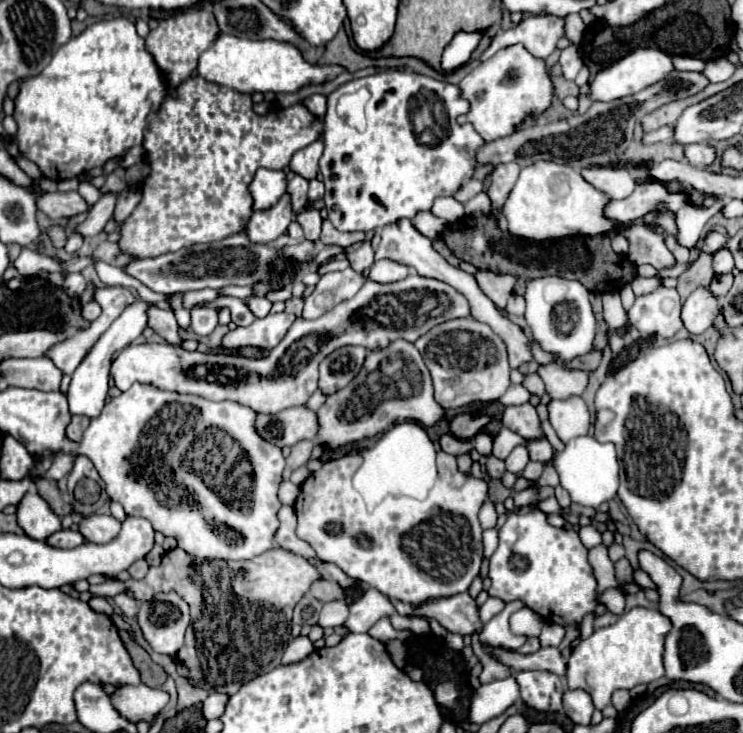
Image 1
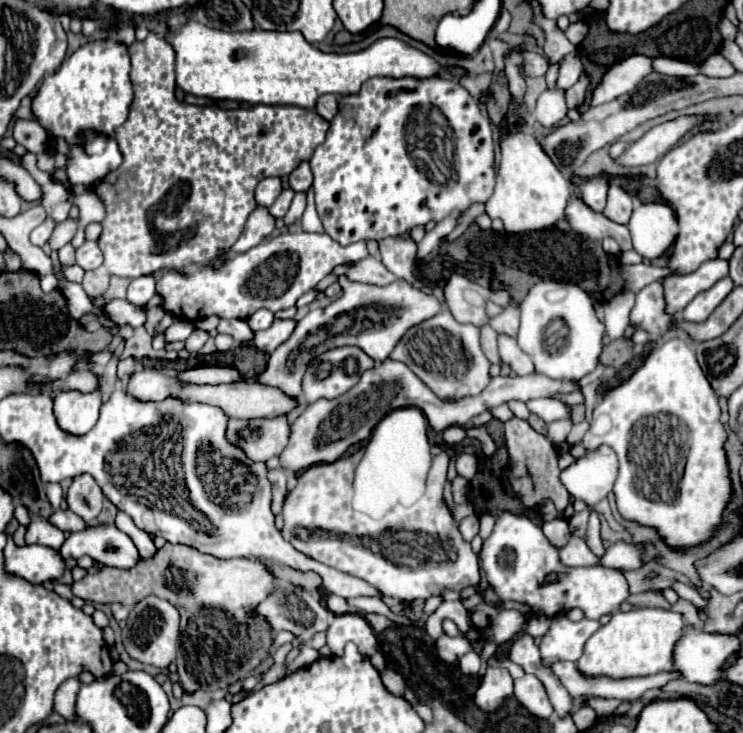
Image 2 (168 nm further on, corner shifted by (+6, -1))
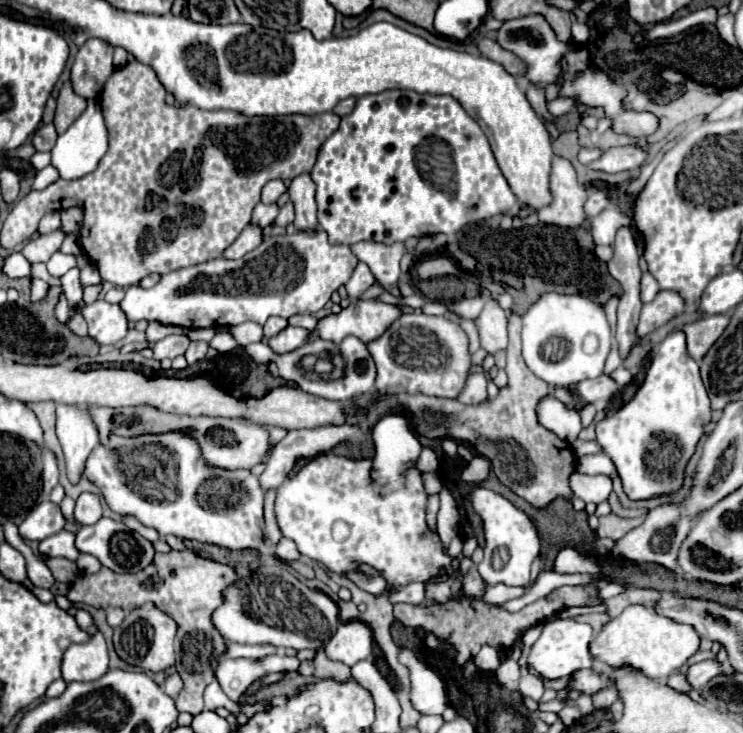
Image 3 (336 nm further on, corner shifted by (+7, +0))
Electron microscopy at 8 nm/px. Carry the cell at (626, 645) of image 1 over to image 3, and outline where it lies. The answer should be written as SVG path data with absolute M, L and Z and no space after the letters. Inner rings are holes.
M630 605L618 617L610 619L604 629L590 641L590 655L610 667L630 667L644 673L650 679L668 677L672 671L680 669L690 655L698 651L700 637L692 625L676 623L652 607Z

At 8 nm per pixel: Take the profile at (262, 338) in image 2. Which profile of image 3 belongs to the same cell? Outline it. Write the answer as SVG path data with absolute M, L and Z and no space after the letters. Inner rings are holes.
M288 325L278 335L274 335L274 337L268 339L268 347L276 355L282 355L282 353L288 353L288 351L298 349L300 345L306 343L306 339L308 339L308 329L300 329L300 327L290 327Z

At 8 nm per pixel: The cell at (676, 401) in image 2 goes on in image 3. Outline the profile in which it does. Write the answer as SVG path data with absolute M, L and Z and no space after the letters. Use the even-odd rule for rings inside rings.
M676 331L662 341L658 355L652 359L644 383L638 387L636 395L618 411L608 411L606 417L596 423L596 441L616 465L618 477L622 479L622 487L628 499L632 501L654 499L660 495L674 495L676 491L682 489L686 465L694 455L696 445L704 435L704 427L710 423L710 419L712 419L712 407L700 379L698 363L686 351L684 333Z

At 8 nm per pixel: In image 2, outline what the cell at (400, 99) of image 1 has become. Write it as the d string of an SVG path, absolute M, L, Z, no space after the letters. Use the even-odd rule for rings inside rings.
M373 78L367 80L357 96L339 98L341 108L331 120L331 128L311 158L315 176L315 206L325 232L349 246L359 240L383 240L389 236L405 236L415 226L441 222L453 210L461 214L475 202L485 204L495 188L495 134L491 122L481 114L477 102L453 80L427 78Z

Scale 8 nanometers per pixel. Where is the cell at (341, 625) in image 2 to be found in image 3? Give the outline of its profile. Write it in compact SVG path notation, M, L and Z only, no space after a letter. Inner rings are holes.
M362 621L340 623L334 637L326 643L324 651L332 661L342 661L346 665L354 665L372 655L374 635L372 629Z

